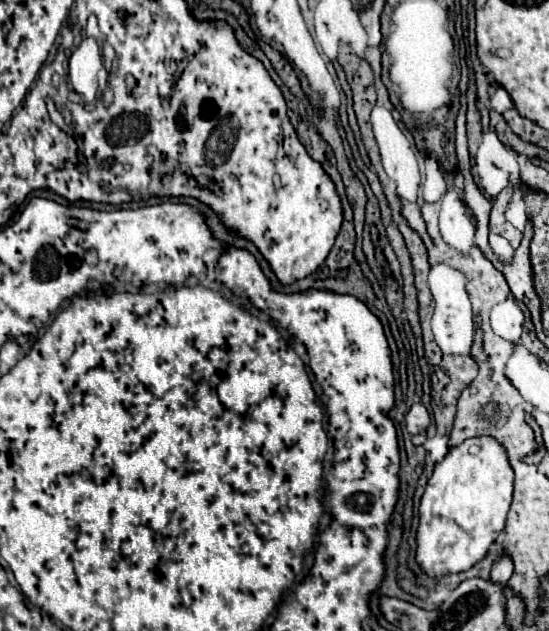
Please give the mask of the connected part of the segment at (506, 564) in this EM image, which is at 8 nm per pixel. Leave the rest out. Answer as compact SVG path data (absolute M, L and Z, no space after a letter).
M500 556L500 558L496 560L496 564L492 566L492 576L490 576L490 578L492 578L494 582L506 586L508 580L510 580L510 576L512 576L512 572L514 572L512 560L510 560L508 556Z

